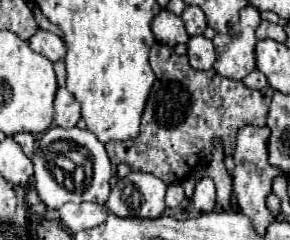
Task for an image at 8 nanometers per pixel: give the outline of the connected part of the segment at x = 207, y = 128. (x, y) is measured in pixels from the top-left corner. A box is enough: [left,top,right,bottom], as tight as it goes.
[105,43,273,183]

